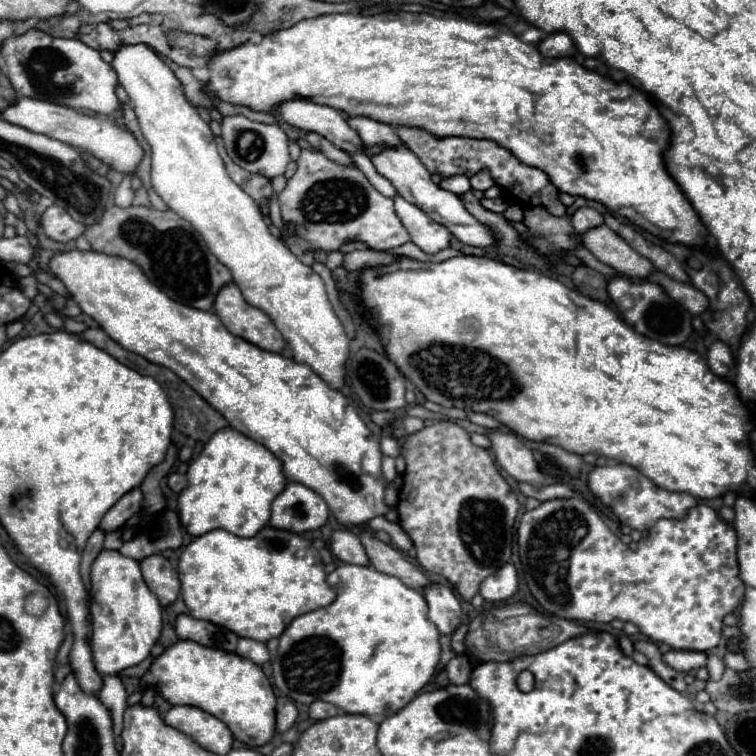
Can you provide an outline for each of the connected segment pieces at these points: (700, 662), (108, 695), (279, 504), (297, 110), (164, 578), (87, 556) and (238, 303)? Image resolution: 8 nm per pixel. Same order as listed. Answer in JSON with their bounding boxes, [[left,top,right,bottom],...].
[[663,651,707,671],[97,675,127,751],[271,481,327,533],[277,99,381,157],[139,555,181,607],[81,529,105,589],[213,283,285,353]]

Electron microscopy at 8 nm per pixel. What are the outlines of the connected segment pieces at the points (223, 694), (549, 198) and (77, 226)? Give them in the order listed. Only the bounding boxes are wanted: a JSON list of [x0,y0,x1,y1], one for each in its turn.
[[141,641,275,747],[397,127,565,215],[41,205,85,243]]

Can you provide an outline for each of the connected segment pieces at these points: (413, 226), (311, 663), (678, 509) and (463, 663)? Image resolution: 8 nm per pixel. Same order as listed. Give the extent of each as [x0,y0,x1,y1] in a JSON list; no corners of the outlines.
[[395,195,451,255],[273,565,441,717],[589,465,697,529],[447,655,471,685]]

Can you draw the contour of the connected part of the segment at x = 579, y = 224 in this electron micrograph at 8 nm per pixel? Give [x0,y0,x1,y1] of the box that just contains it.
[571,207,603,235]

